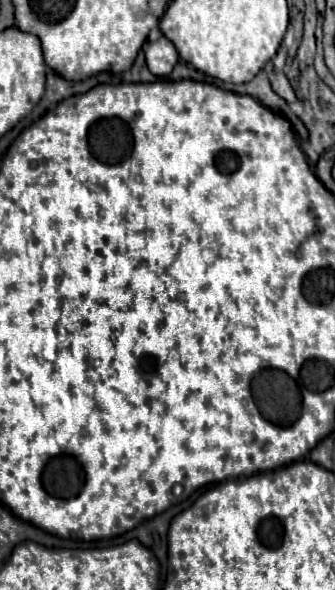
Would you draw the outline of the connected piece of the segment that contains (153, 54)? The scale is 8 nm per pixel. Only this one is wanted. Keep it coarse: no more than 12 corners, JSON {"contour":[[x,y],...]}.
{"contour":[[166,37],[146,43],[146,65],[156,77],[168,77],[178,63]]}

